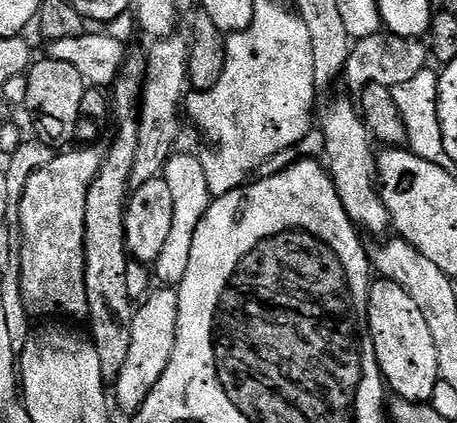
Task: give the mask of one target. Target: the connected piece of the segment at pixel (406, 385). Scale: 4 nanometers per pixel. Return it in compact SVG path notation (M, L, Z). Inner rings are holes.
M376 280L369 285L368 331L387 389L398 398L431 403L435 385L440 381L438 351L434 349L430 324L426 324L422 308L414 304L406 288L387 280Z

